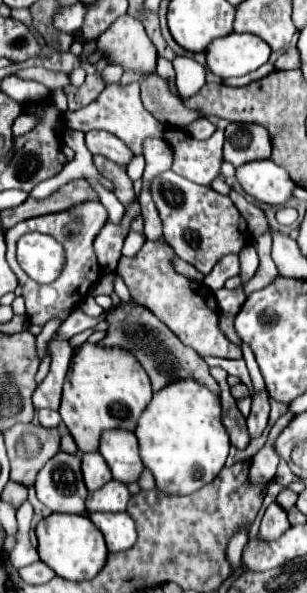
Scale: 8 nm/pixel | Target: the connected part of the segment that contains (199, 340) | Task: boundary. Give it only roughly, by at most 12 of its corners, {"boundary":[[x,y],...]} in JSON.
{"boundary":[[164,240],[116,272],[132,298],[206,356],[242,358],[218,302],[180,276]]}

